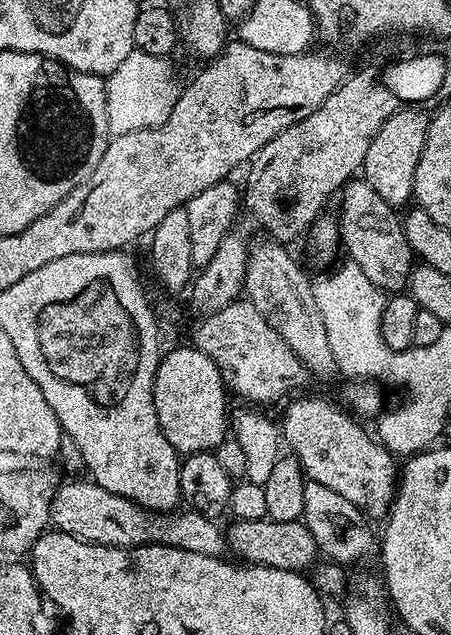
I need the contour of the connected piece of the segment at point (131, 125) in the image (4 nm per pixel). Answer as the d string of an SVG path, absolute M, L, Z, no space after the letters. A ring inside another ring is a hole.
M134 51L116 66L114 73L105 77L106 117L113 135L128 134L141 128L155 128L168 122L168 114L176 106L180 95L180 83L174 77L171 61L164 56L153 56Z

